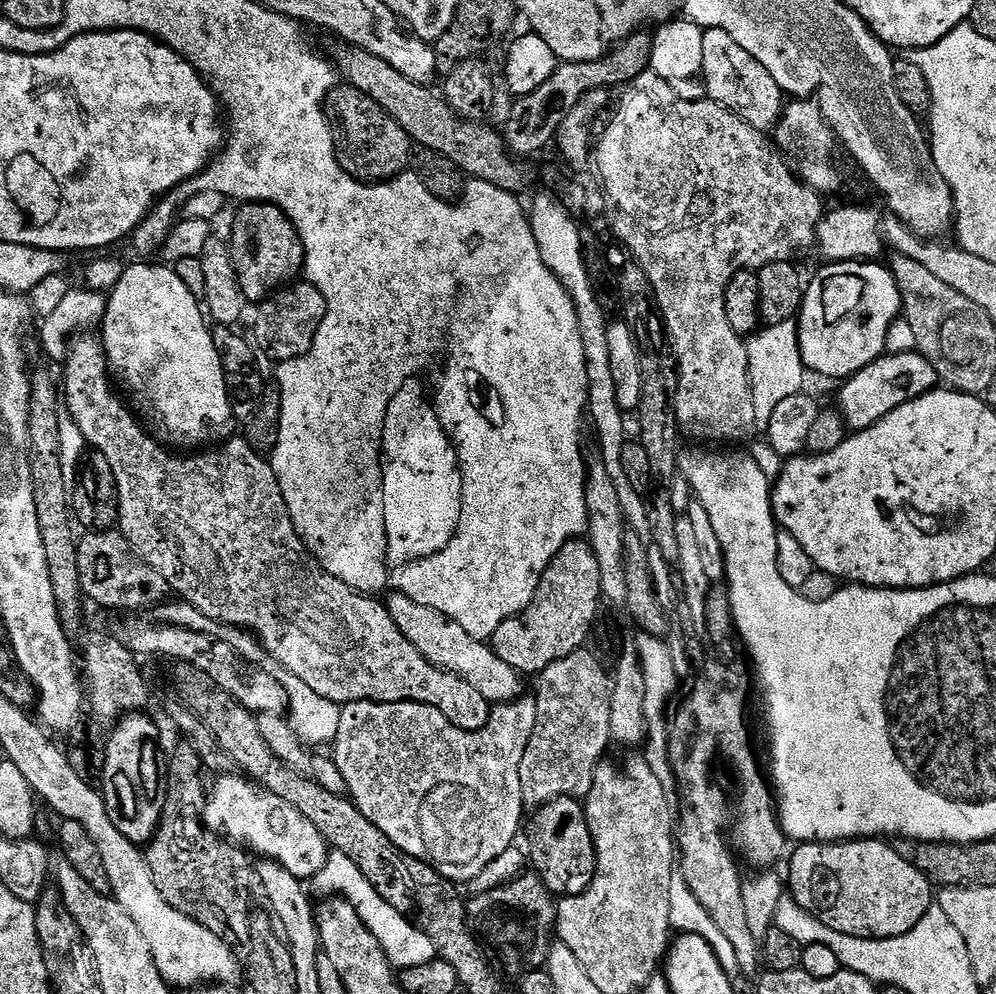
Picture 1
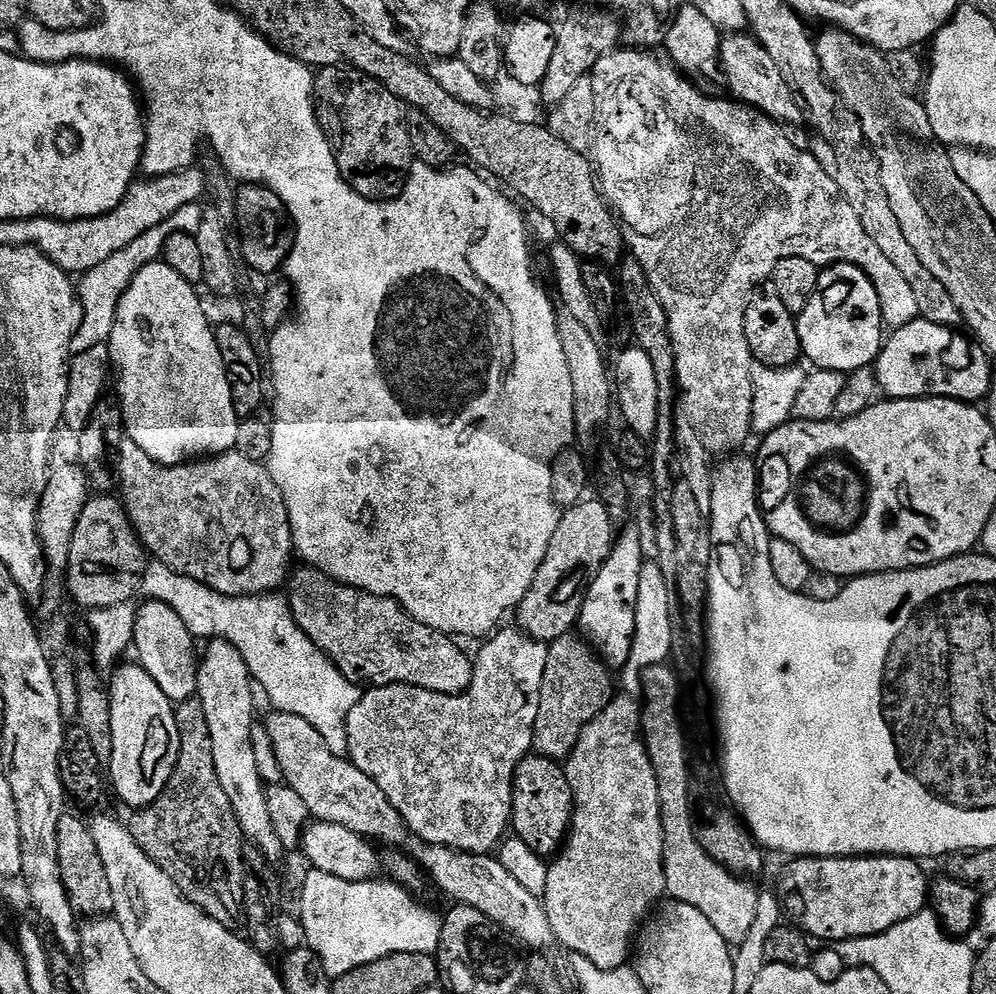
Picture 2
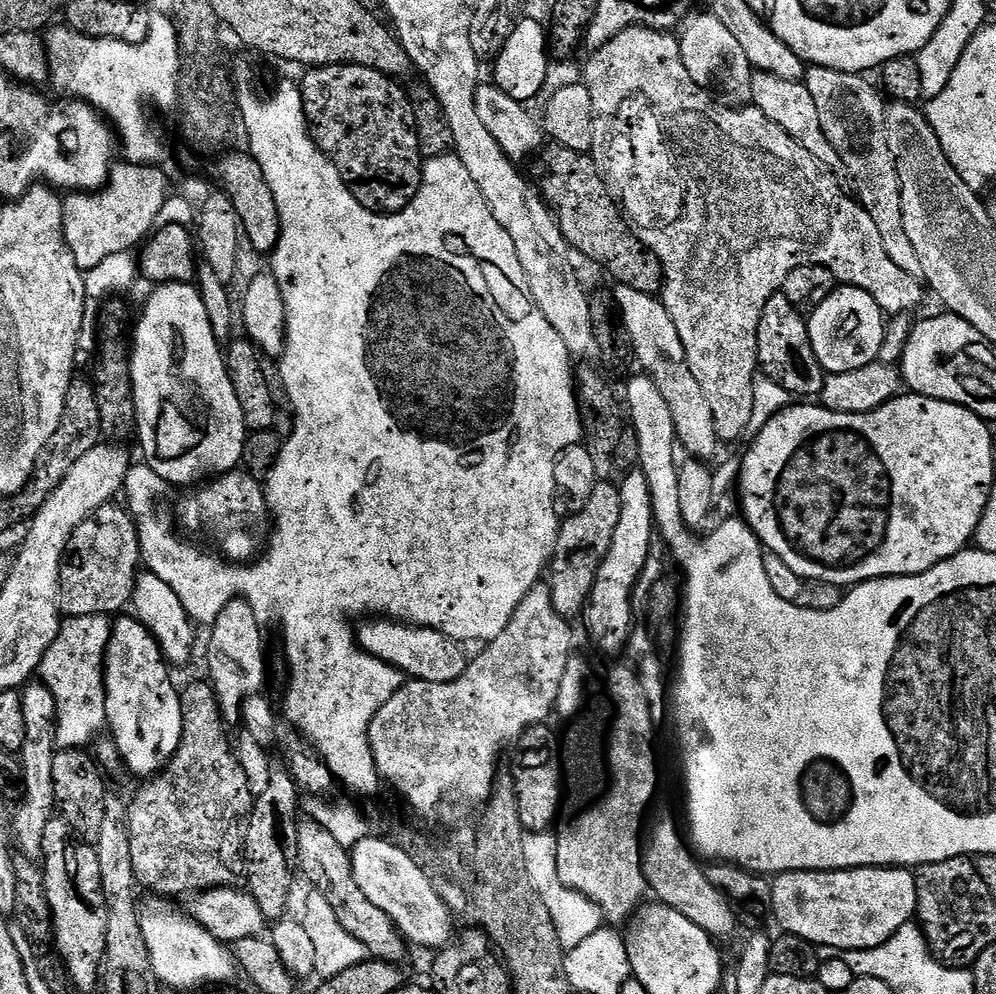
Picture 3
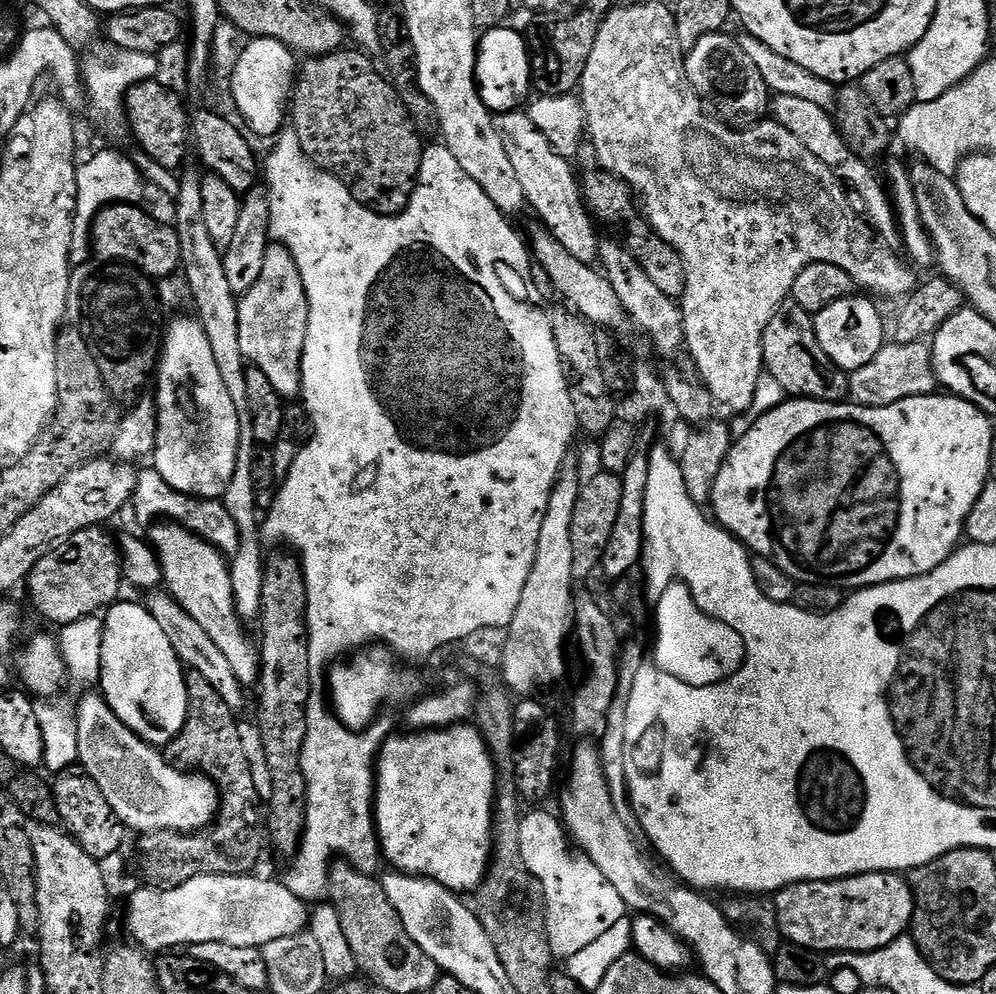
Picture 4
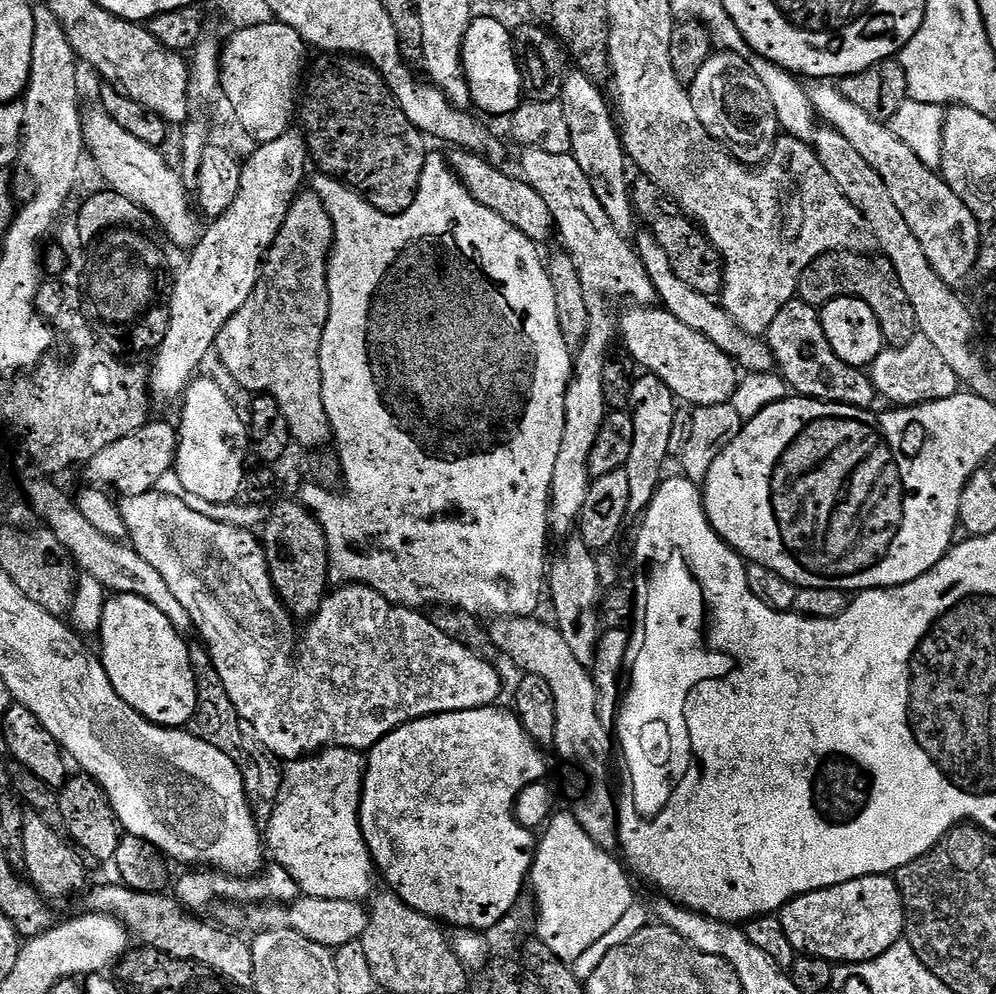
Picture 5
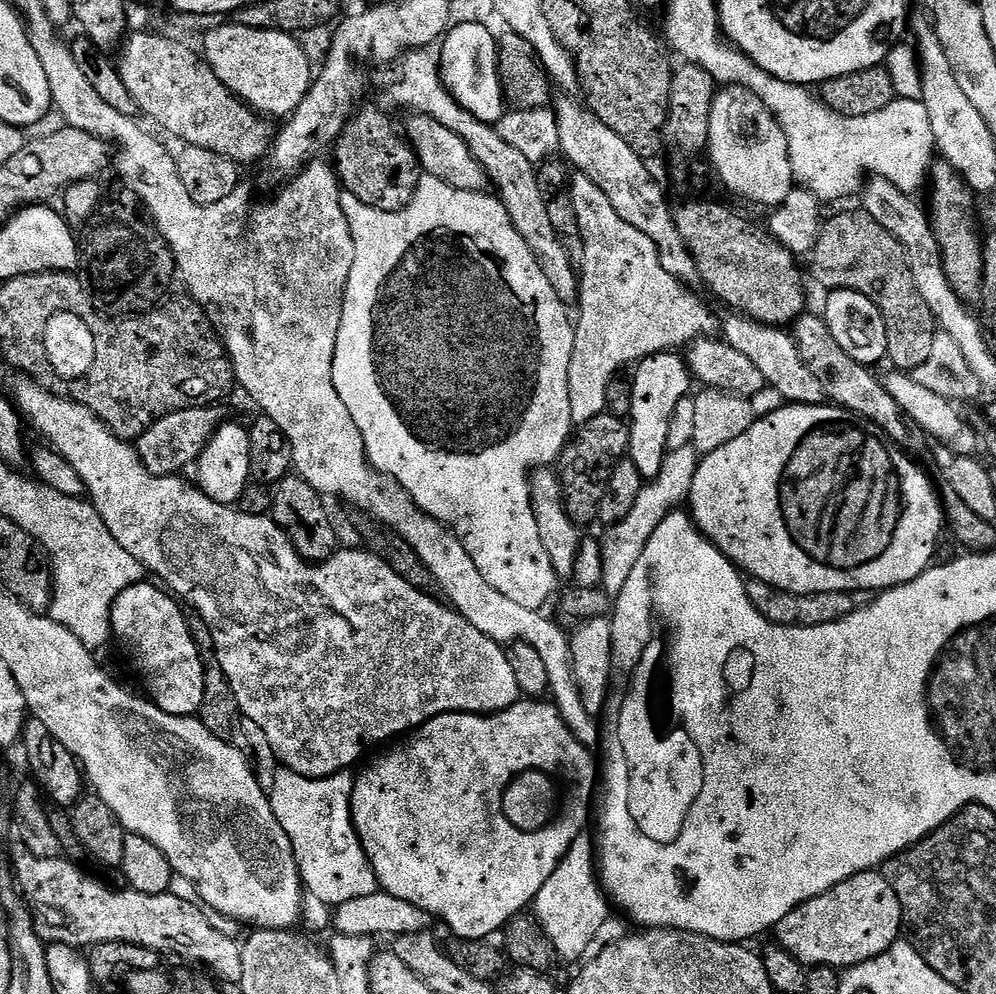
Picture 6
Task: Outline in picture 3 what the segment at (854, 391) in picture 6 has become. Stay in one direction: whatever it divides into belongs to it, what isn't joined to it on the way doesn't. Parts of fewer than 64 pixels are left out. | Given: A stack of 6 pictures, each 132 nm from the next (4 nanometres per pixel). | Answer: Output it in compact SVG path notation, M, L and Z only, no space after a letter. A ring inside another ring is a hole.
M777 294L766 302L766 310L758 326L758 368L796 398L819 397L824 388L826 373L818 362L818 354L814 354L805 313L794 307L790 298L783 294Z

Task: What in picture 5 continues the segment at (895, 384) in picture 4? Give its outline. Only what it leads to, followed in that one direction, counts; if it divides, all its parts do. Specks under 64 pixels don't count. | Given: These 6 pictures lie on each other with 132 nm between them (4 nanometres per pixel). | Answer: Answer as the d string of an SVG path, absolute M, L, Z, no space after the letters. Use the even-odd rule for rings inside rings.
M916 335L912 341L901 348L885 347L870 366L872 385L881 397L889 400L892 406L911 406L929 404L942 398L950 398L961 391L960 379L950 370L946 358L938 354L936 347L925 336Z

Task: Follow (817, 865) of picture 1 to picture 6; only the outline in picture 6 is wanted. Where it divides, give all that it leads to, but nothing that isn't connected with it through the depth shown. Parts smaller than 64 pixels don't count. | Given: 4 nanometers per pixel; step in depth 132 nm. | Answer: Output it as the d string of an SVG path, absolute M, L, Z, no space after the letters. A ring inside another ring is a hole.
M883 871L859 872L846 882L826 890L818 898L802 902L774 929L775 943L781 944L805 966L830 966L837 970L852 968L886 951L902 936L904 915L890 882Z

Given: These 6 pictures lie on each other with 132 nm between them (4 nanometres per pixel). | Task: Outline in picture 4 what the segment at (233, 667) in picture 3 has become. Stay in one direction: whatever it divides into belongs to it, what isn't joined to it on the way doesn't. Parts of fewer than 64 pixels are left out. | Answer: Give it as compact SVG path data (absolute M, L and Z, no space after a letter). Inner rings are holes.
M246 444L239 445L238 466L231 479L222 503L230 514L238 533L239 546L230 560L231 584L234 586L235 606L242 620L255 621L261 610L262 582L264 581L265 559L262 558L262 537L260 531L260 512L254 498L254 481L251 476L251 459L256 452L248 452Z

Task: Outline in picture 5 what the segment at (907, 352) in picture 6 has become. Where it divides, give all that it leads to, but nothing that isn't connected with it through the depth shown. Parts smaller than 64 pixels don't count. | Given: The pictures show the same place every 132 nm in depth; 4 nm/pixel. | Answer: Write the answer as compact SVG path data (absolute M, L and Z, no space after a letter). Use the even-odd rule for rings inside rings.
M828 252L825 256L820 256L800 275L798 299L817 310L831 300L843 296L866 302L866 306L874 310L874 318L878 318L878 326L885 341L891 347L901 348L918 335L914 306L910 306L910 298L906 298L906 290L902 290L902 282L898 282L892 265L883 258L877 260L875 264L872 258L856 256L853 252Z

